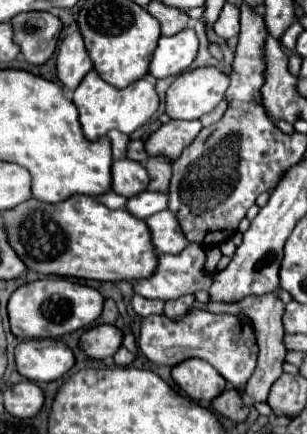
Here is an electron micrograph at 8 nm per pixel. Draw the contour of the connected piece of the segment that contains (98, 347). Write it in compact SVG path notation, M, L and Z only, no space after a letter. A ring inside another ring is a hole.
M96 325L80 339L80 349L92 359L112 357L122 345L122 331L114 325Z

